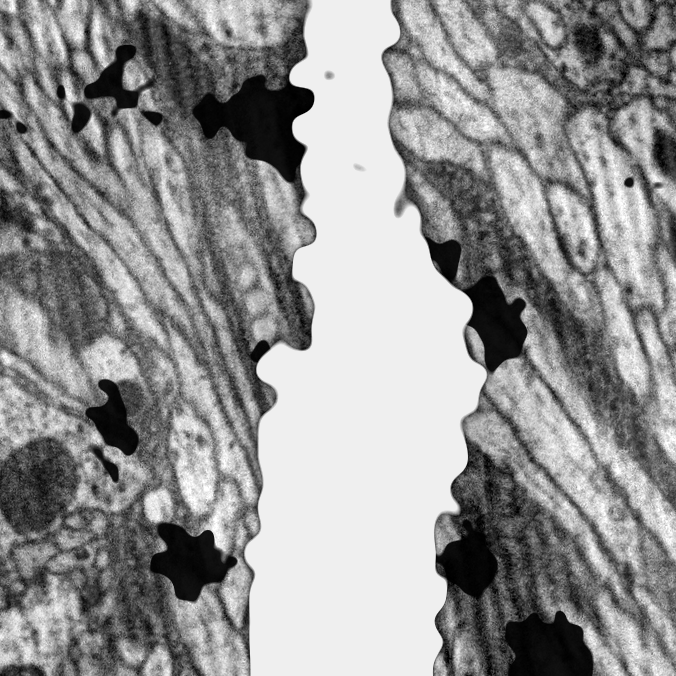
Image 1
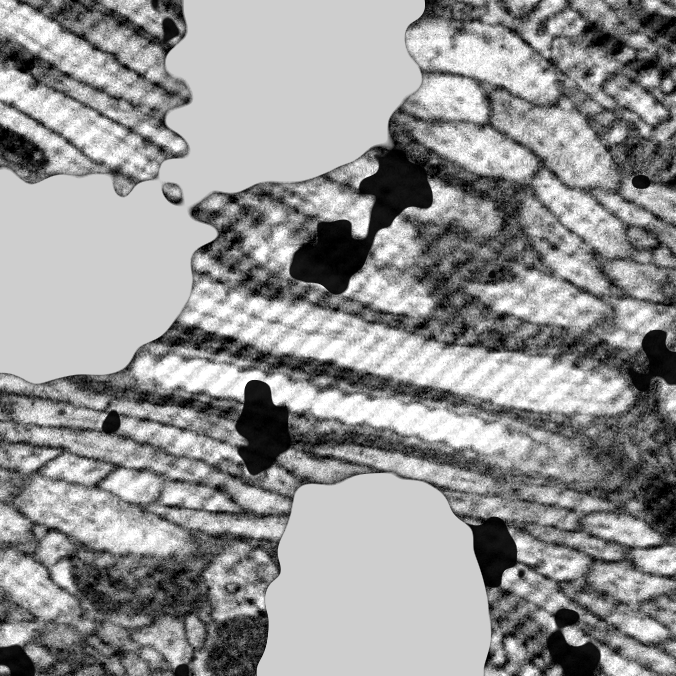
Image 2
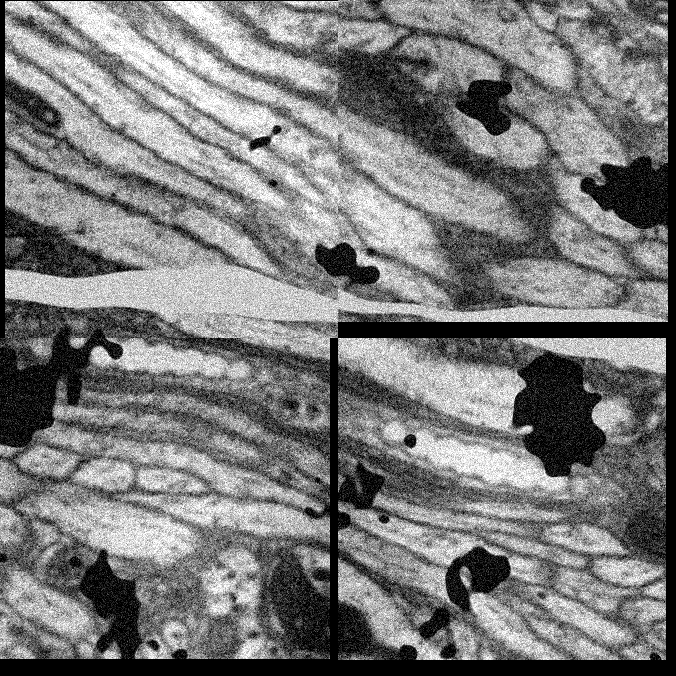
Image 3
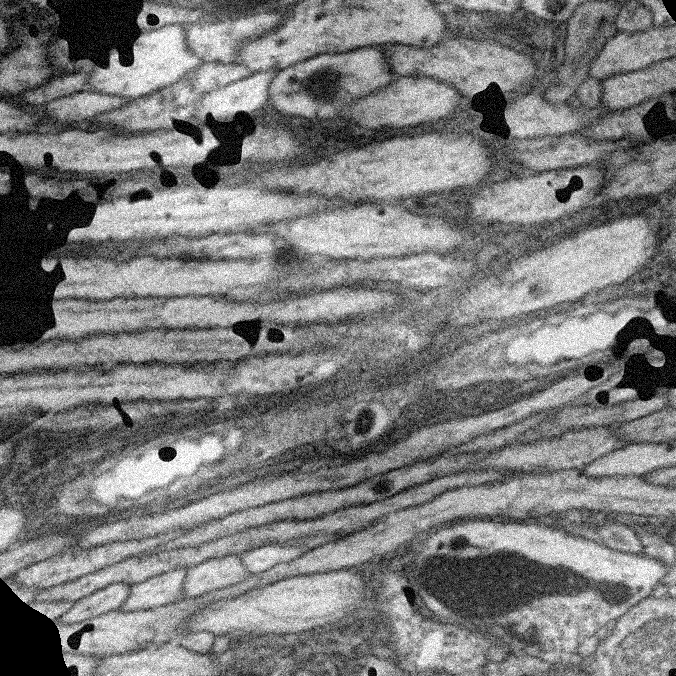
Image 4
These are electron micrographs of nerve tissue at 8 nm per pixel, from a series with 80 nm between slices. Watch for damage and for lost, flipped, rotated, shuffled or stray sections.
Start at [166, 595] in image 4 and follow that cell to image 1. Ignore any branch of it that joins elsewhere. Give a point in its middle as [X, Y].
[235, 589]

